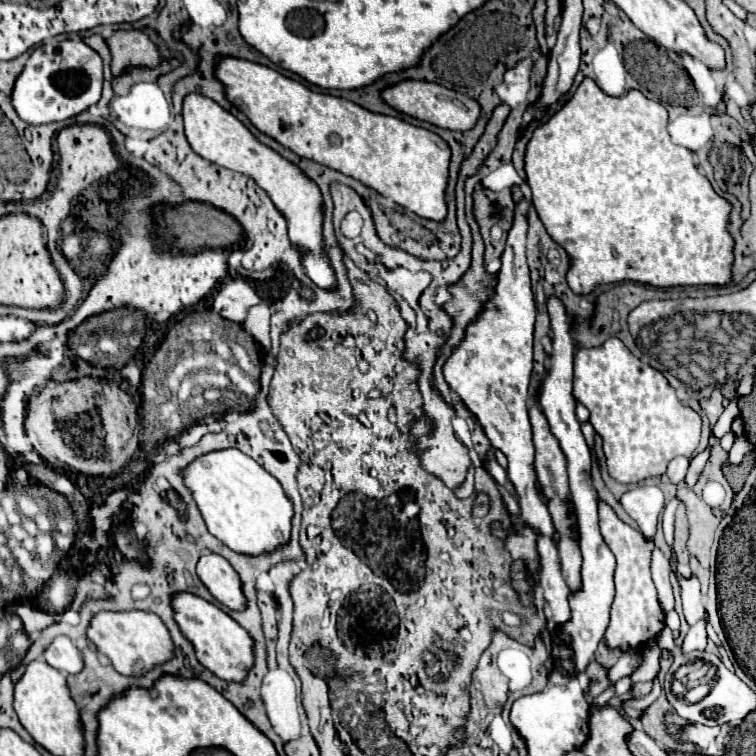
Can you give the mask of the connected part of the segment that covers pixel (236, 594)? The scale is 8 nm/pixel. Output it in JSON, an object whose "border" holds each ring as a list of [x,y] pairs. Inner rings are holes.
{"border":[[[215,552],[201,554],[197,562],[197,576],[221,604],[231,610],[245,608],[245,596],[241,592],[239,576],[223,556]]]}

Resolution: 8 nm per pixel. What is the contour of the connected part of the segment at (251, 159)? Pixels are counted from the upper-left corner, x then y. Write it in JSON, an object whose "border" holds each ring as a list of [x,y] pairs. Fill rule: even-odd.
{"border":[[[187,94],[183,100],[183,122],[185,122],[185,136],[191,148],[203,156],[205,160],[219,164],[223,168],[241,172],[251,176],[273,200],[273,204],[285,214],[289,220],[289,238],[293,244],[297,244],[303,252],[303,264],[307,268],[309,278],[321,286],[331,288],[335,284],[333,272],[327,264],[327,258],[323,254],[323,242],[321,242],[321,226],[323,226],[323,214],[321,214],[321,192],[319,188],[305,176],[301,170],[281,158],[275,150],[261,144],[233,114],[223,110],[217,102],[203,94]]]}

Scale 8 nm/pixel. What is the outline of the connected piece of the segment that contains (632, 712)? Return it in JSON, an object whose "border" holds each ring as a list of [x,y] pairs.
{"border":[[[656,677],[653,681],[653,688],[647,696],[642,698],[633,698],[633,700],[625,700],[621,704],[621,710],[627,718],[643,718],[647,708],[651,706],[651,702],[661,694],[662,688],[659,682],[659,679]]]}

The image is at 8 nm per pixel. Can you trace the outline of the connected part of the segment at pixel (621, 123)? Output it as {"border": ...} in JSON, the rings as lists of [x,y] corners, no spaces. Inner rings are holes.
{"border":[[[583,78],[583,82],[577,86],[575,94],[569,98],[569,102],[553,114],[547,122],[535,128],[531,140],[527,142],[525,148],[525,174],[527,174],[527,184],[533,192],[533,206],[545,224],[549,236],[559,242],[571,256],[573,266],[567,272],[567,284],[575,294],[587,294],[591,292],[597,284],[609,284],[609,282],[641,282],[641,284],[651,284],[657,288],[667,288],[667,286],[705,286],[705,284],[717,284],[723,286],[729,282],[729,270],[733,262],[733,238],[727,232],[727,220],[729,220],[729,202],[721,198],[709,184],[709,180],[697,172],[691,154],[687,148],[677,146],[671,142],[671,136],[667,132],[667,110],[655,102],[649,100],[643,92],[639,90],[629,90],[623,96],[609,96],[605,94],[591,78]],[[655,222],[663,222],[665,228],[669,230],[669,236],[661,230],[655,230]]]}

